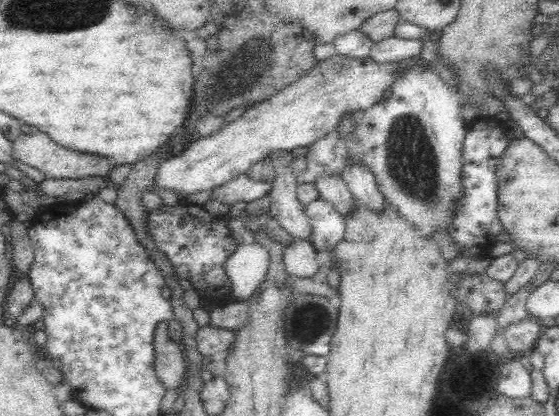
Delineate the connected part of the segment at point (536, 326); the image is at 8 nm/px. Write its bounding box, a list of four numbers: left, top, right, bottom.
[504,318,543,356]

